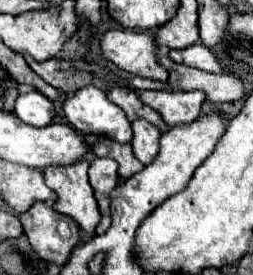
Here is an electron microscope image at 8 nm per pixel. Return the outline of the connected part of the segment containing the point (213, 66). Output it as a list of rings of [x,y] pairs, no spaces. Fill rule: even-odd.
[[[196,43],[196,45],[186,47],[186,49],[172,49],[168,53],[168,57],[176,63],[196,67],[196,69],[202,69],[206,73],[220,73],[222,71],[222,67],[220,67],[218,59],[214,57],[214,53],[208,51],[208,47],[204,47],[202,43]]]

